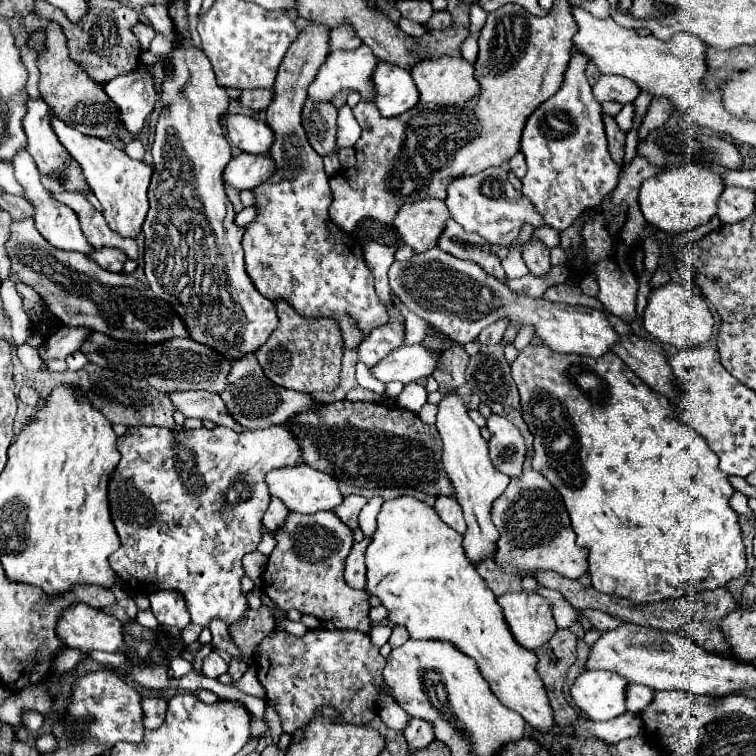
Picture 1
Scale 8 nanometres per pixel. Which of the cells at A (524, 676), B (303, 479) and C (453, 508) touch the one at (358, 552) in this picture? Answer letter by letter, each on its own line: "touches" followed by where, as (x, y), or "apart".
A: touches (364, 563)
B: apart
C: apart

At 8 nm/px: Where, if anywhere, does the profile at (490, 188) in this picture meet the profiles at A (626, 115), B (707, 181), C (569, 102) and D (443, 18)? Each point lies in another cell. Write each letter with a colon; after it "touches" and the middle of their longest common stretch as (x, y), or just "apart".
A: apart
B: apart
C: touches (533, 206)
D: apart

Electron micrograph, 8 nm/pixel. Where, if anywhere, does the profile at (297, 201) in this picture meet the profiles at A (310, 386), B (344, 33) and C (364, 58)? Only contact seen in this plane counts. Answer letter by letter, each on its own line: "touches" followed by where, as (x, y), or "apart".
A: touches (314, 319)
B: touches (327, 40)
C: touches (315, 75)

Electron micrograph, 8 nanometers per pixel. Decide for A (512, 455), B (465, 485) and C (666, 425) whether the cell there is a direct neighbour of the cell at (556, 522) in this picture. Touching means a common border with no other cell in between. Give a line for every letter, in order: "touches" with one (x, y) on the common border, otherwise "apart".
A: touches (521, 469)
B: touches (492, 520)
C: touches (564, 507)

